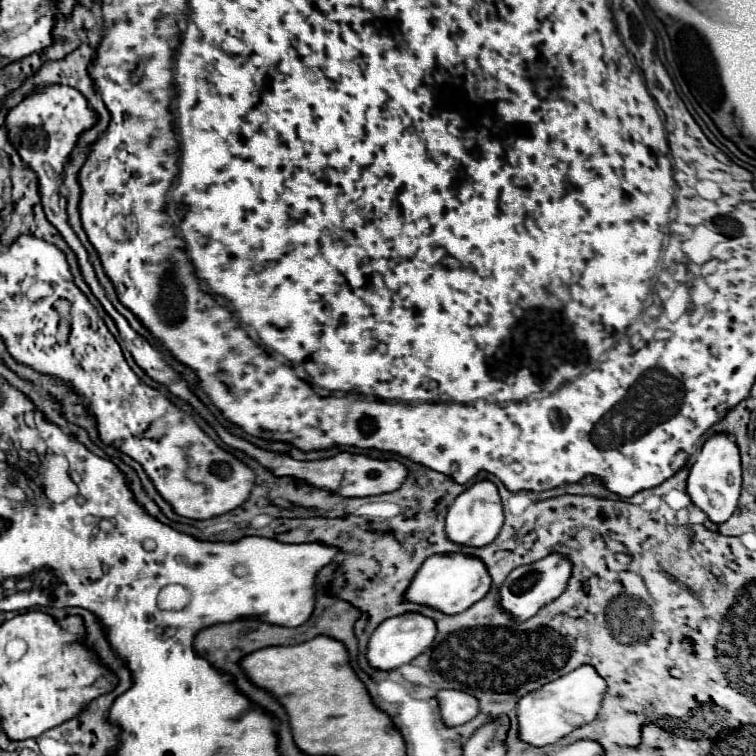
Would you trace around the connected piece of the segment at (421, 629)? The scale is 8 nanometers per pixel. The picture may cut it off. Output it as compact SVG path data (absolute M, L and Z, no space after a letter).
M405 612L399 616L387 618L385 622L379 624L379 628L373 632L373 636L369 640L367 660L373 668L381 668L381 670L399 668L399 666L411 662L413 658L417 658L419 654L423 654L427 650L427 646L431 646L431 642L435 640L435 634L437 634L435 620L421 612Z

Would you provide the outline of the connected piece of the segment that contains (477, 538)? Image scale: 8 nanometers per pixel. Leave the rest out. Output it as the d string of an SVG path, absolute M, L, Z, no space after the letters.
M479 480L453 500L453 504L449 506L449 512L447 512L445 530L447 530L449 540L453 540L453 542L467 544L467 546L485 546L485 544L491 544L495 540L495 536L499 534L499 530L503 526L503 518L505 518L503 504L501 504L501 496L499 496L495 482Z

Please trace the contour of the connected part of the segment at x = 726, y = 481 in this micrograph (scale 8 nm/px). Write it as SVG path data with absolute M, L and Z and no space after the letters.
M719 432L713 434L705 446L701 448L701 454L697 456L695 464L691 466L691 474L687 480L687 492L695 506L699 506L703 512L709 514L709 518L717 524L729 520L729 516L737 510L739 496L741 496L741 452L737 442L727 434Z

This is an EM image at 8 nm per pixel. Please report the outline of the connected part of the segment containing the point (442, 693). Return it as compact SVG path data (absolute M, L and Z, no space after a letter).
M439 690L437 700L447 726L465 724L479 712L479 700L463 690Z

